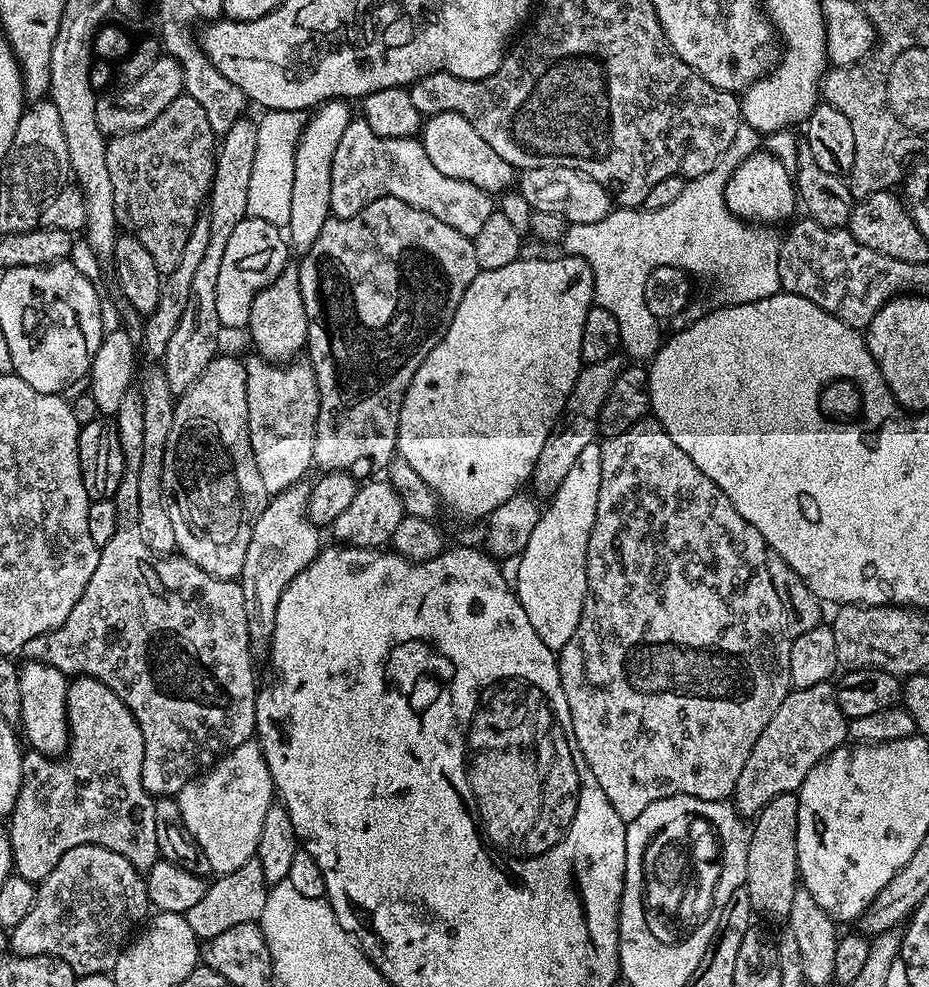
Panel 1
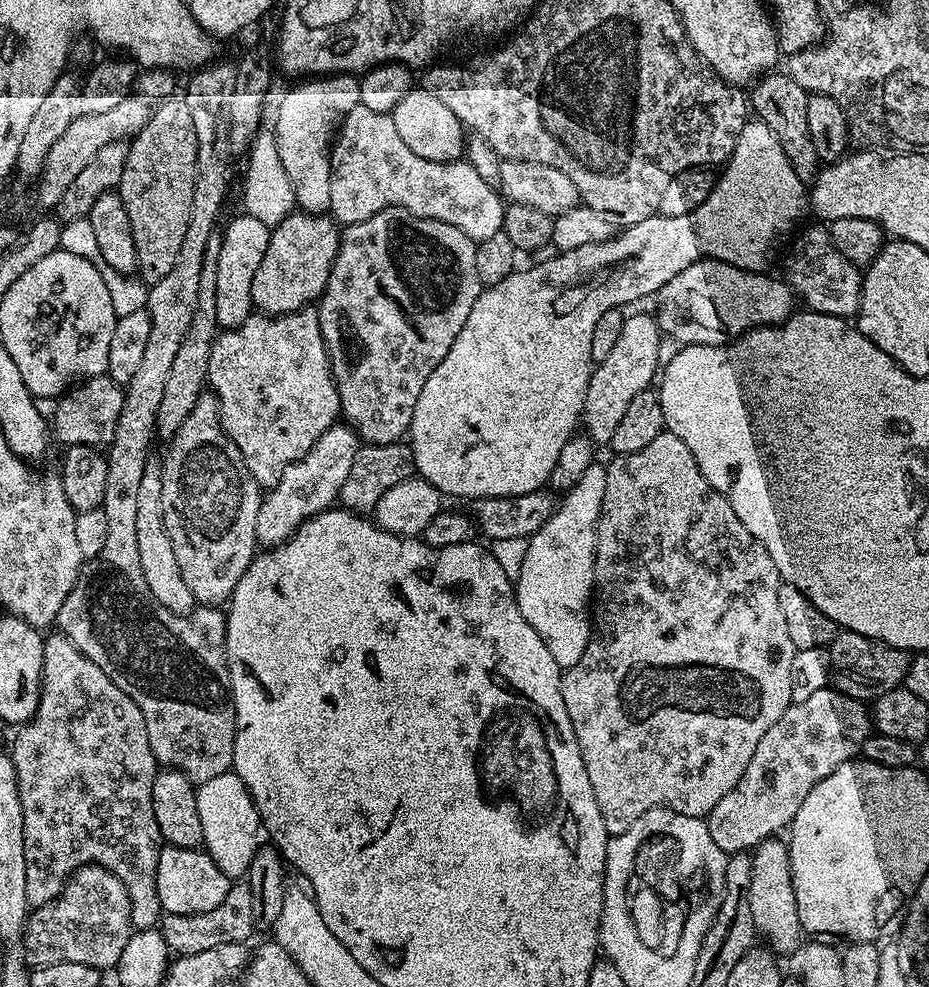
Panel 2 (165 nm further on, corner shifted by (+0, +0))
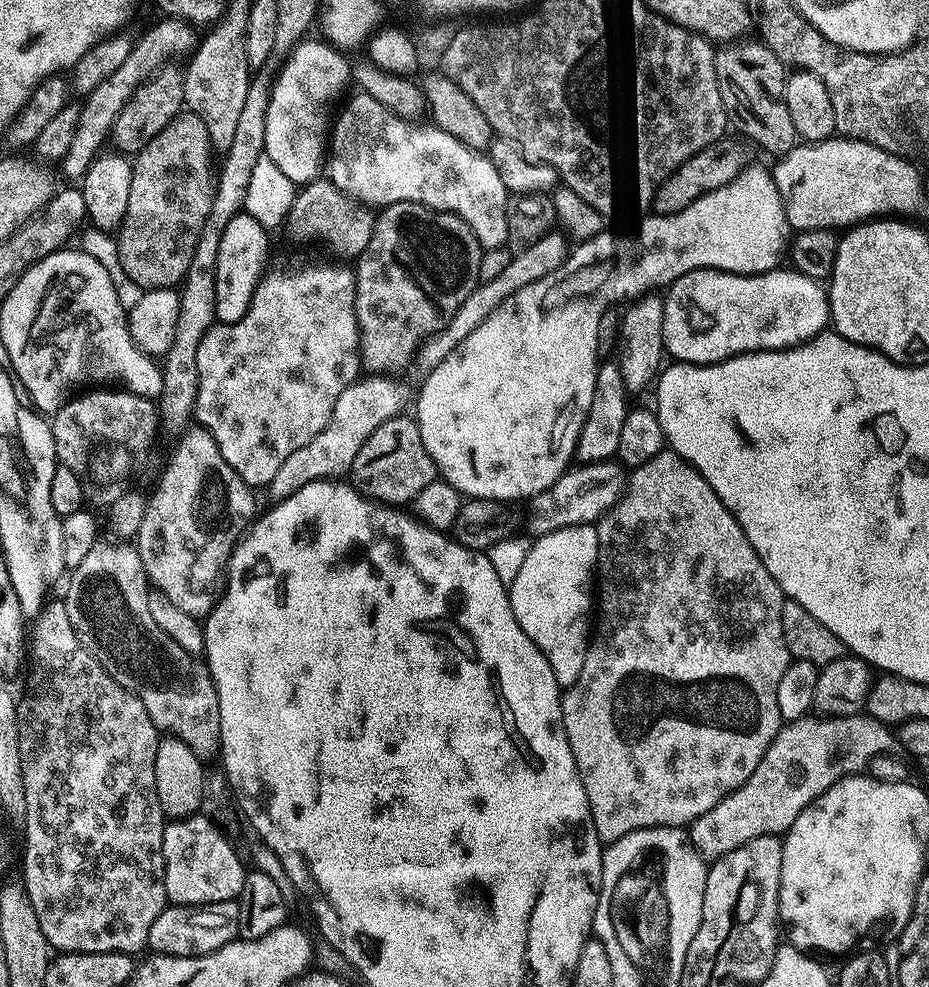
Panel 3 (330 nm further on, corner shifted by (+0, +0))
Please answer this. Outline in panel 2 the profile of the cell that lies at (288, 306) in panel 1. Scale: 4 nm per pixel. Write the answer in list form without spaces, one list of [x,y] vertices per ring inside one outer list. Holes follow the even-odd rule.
[[[293,210],[271,229],[271,233],[262,266],[258,266],[254,274],[250,294],[253,305],[263,315],[288,316],[319,301],[340,249],[342,232],[331,215]]]

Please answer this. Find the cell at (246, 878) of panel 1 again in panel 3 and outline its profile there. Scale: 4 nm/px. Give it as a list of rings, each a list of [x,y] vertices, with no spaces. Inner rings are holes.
[[[236,900],[213,904],[173,904],[154,918],[148,948],[157,956],[201,956],[210,954],[239,937],[240,905]]]

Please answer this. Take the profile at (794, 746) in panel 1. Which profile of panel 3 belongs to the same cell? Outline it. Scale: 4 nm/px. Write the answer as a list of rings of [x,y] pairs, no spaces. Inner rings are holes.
[[[857,714],[855,716],[830,716],[827,718],[805,718],[785,723],[780,732],[770,742],[766,754],[762,754],[762,762],[754,766],[754,774],[742,782],[738,790],[726,794],[718,806],[706,810],[690,825],[692,847],[711,862],[730,854],[730,850],[738,850],[750,838],[763,836],[780,836],[788,831],[788,827],[830,786],[834,786],[842,778],[855,776],[867,769],[868,763],[879,756],[900,756],[902,749],[897,733],[891,727],[878,722],[873,716]]]

